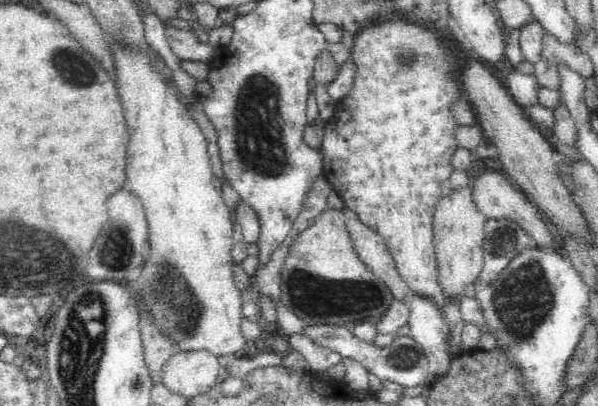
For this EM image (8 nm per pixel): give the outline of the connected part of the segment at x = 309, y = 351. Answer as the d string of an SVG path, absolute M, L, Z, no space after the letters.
M288 336L286 338L289 342L290 349L299 351L309 363L311 367L310 373L312 374L328 371L329 368L341 363L343 360L338 353L325 349L313 342L303 341L300 336Z

